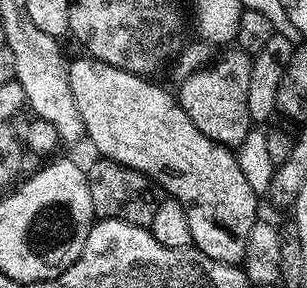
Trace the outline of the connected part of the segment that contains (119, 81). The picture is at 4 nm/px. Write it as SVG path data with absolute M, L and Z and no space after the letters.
M84 59L69 64L69 81L71 94L75 94L75 106L79 106L79 115L83 118L88 143L93 143L104 159L139 170L162 193L178 200L185 208L187 226L191 226L192 247L207 254L207 258L212 260L240 265L245 259L247 234L251 234L251 226L259 219L259 198L255 190L251 190L243 170L239 170L236 155L200 132L195 122L187 118L174 93L172 96L171 93L164 92L153 84L155 82L152 79L136 76L102 60Z

